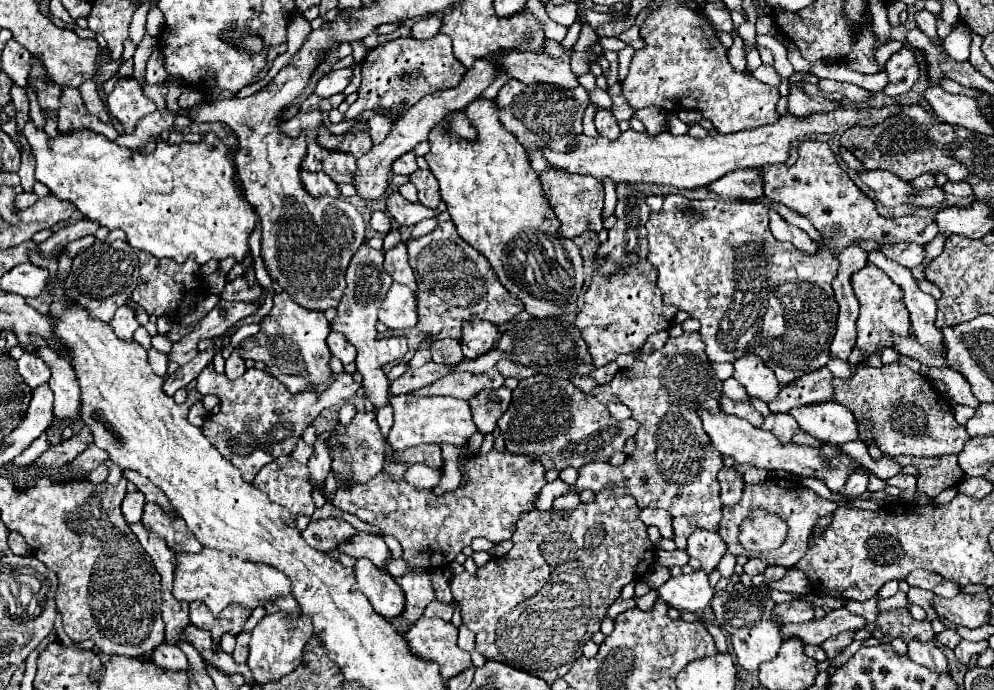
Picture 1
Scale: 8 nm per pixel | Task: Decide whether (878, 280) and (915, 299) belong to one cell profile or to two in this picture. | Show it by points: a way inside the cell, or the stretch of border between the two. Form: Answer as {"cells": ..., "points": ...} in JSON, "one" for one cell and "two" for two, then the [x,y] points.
{"cells":"two","points":[[868,262],[880,267],[899,285],[904,295],[903,301],[907,306],[908,314],[911,316],[912,328]]}

